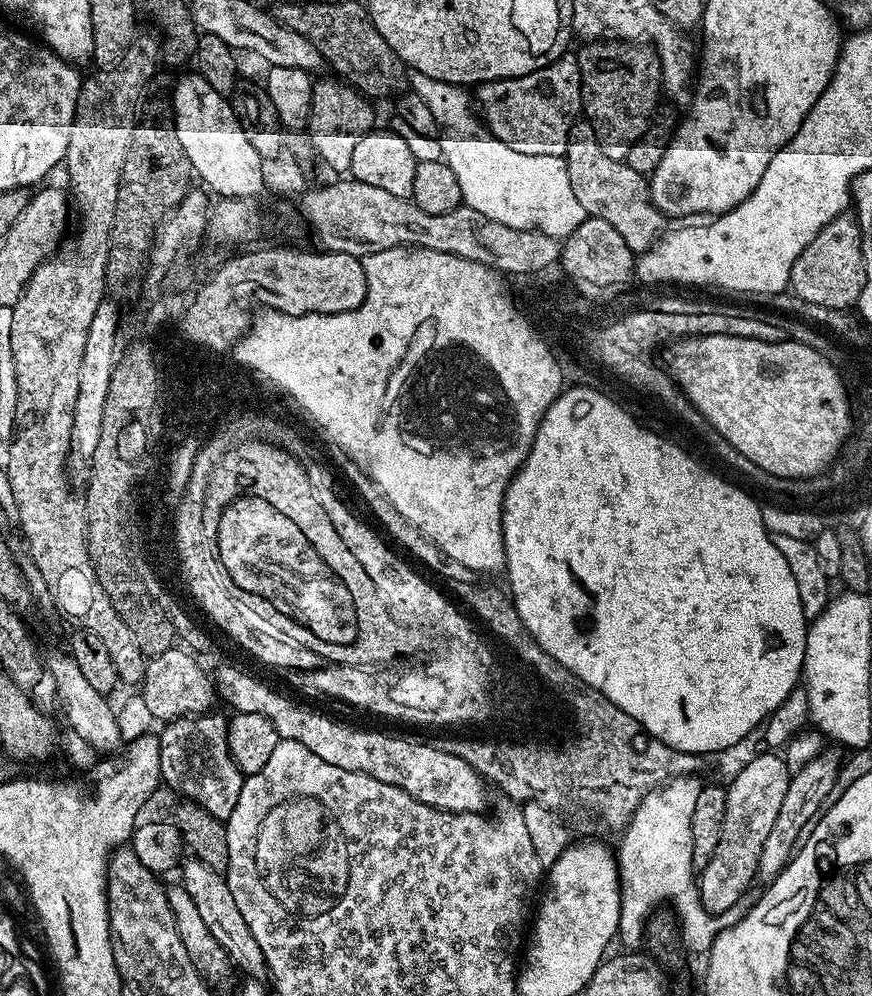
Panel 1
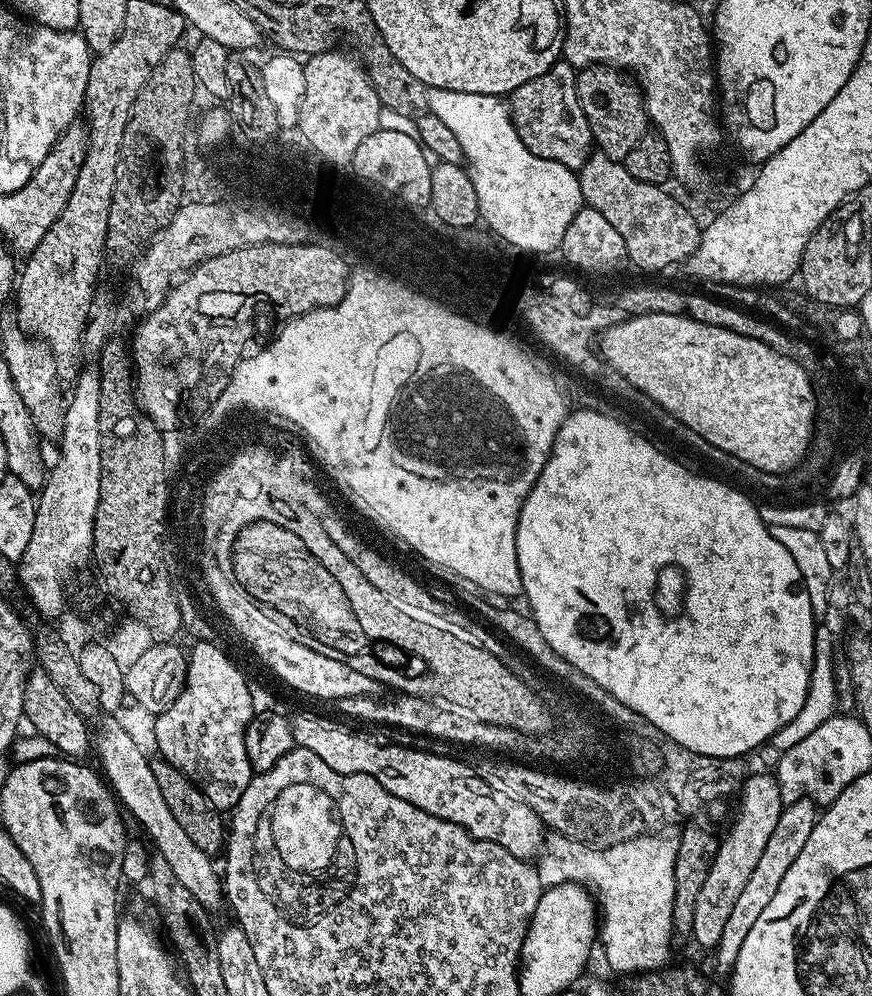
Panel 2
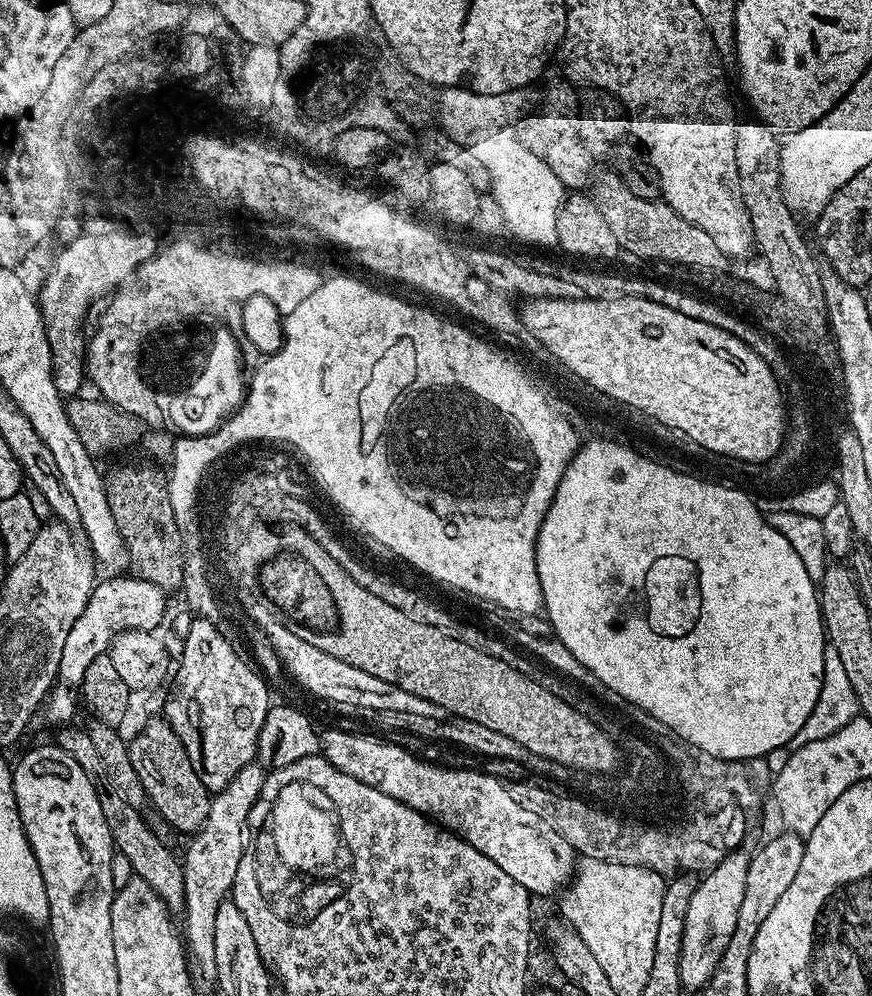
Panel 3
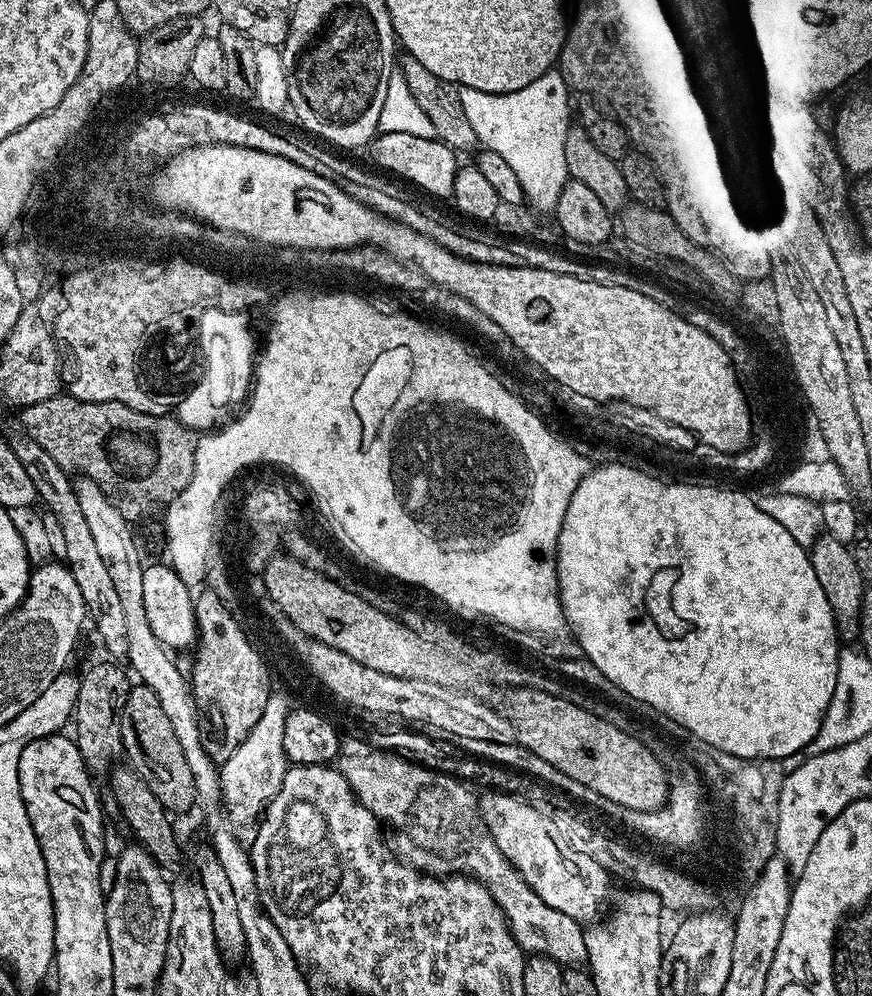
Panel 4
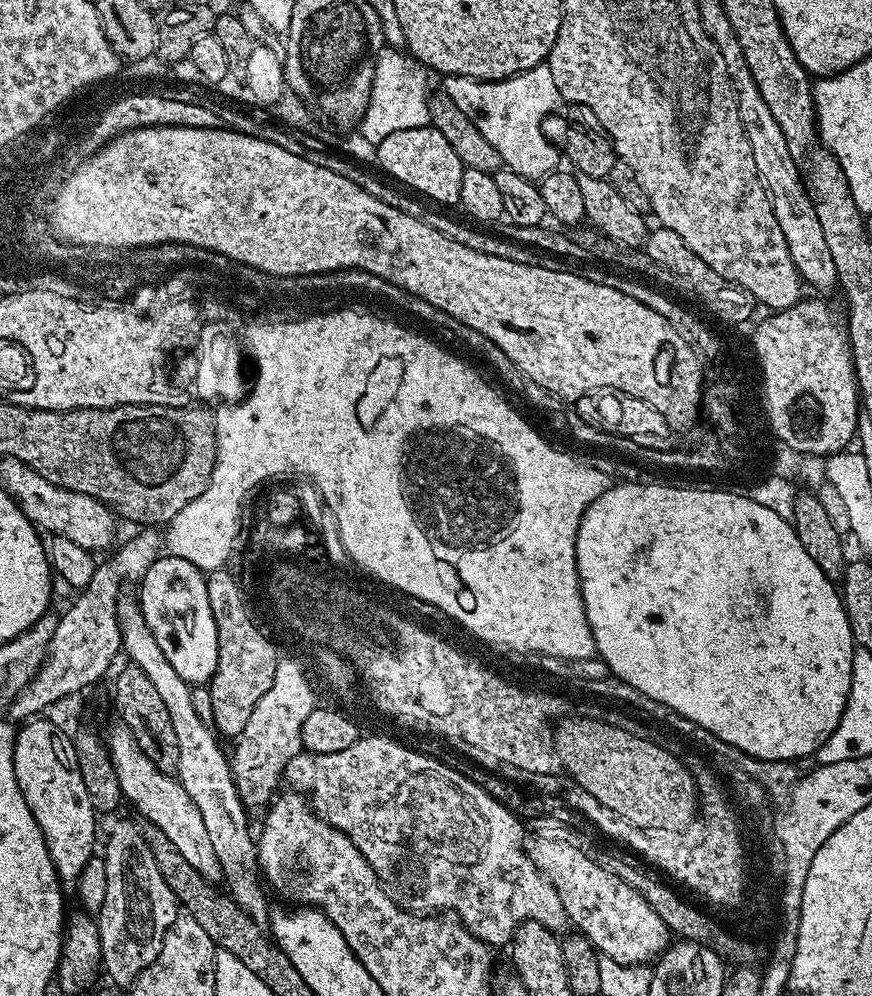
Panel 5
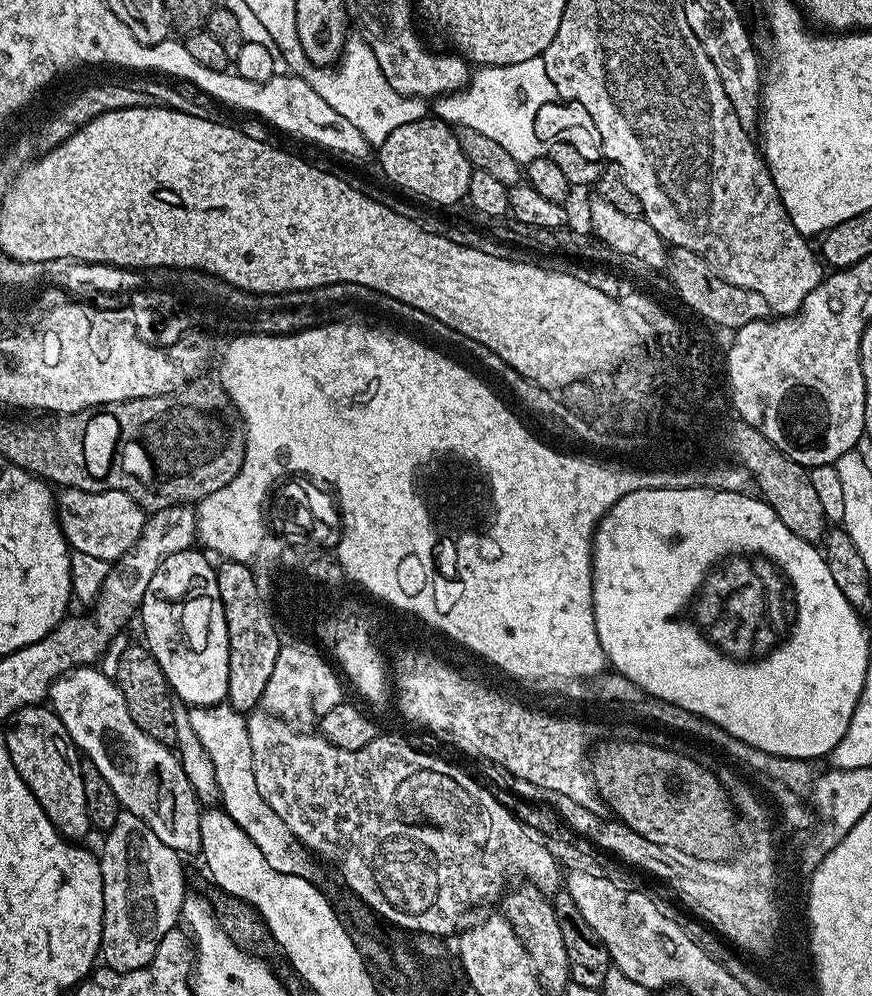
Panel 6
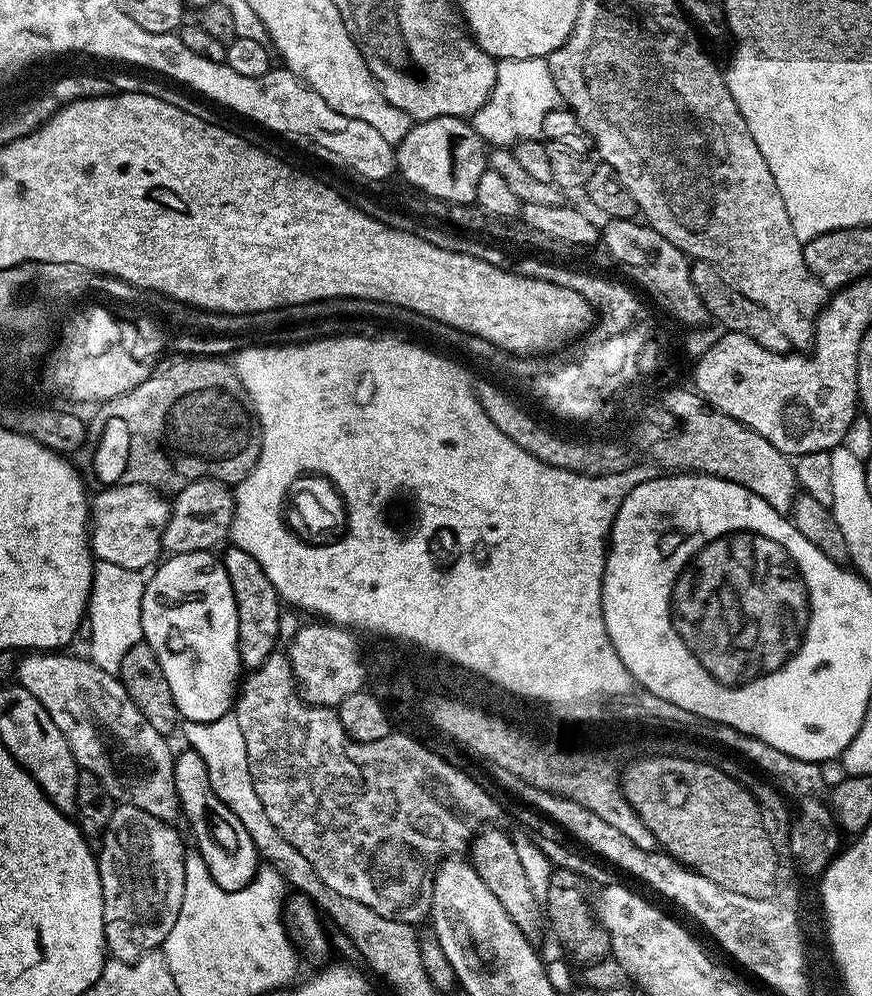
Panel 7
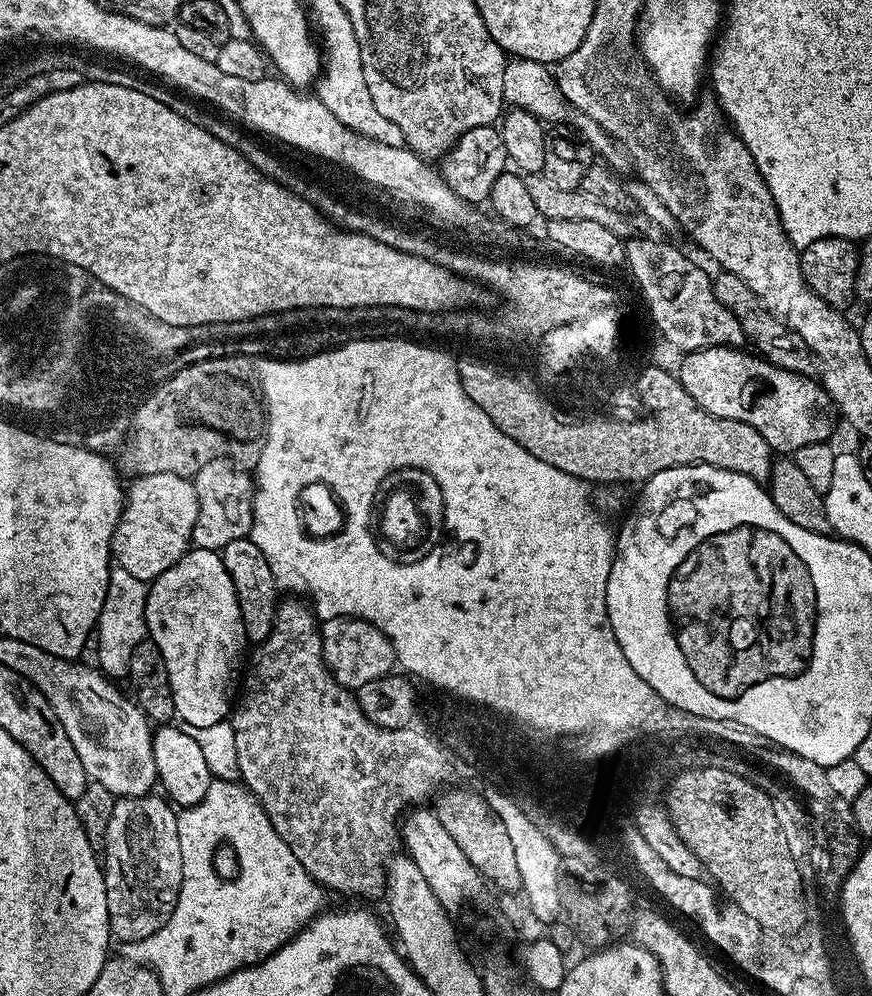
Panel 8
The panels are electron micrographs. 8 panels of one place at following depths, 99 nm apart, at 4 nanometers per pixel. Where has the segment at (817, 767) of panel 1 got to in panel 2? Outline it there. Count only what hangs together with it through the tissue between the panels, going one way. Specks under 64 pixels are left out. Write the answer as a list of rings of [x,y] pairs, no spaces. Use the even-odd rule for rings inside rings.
[[[805,798],[787,805],[778,818],[778,826],[774,826],[774,834],[770,834],[770,842],[766,842],[766,850],[762,850],[762,858],[758,858],[758,866],[750,873],[750,882],[746,882],[742,894],[734,901],[734,911],[722,930],[722,938],[718,938],[714,949],[716,955],[716,972],[727,977],[731,973],[734,962],[738,958],[738,950],[742,950],[742,942],[746,942],[746,934],[750,934],[750,926],[758,922],[762,910],[774,899],[778,886],[782,886],[782,878],[786,878],[786,870],[794,866],[794,858],[802,854],[802,846],[806,846],[806,838],[810,838],[810,830],[814,830],[818,819],[817,805]]]

